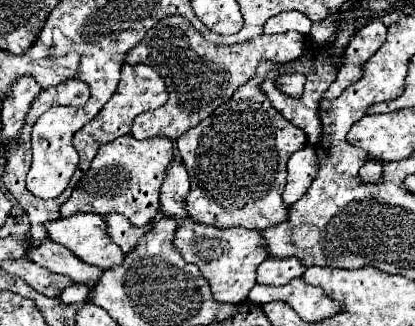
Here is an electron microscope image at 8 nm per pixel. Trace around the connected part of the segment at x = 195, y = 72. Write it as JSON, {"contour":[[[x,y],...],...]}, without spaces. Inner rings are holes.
{"contour":[[[169,16],[155,24],[145,38],[125,54],[125,64],[147,64],[151,66],[167,84],[169,100],[165,106],[137,116],[131,134],[137,140],[151,136],[167,136],[177,140],[191,126],[197,126],[207,118],[219,104],[227,102],[231,94],[243,86],[253,74],[259,60],[273,62],[291,62],[303,54],[305,38],[299,32],[283,32],[275,36],[257,36],[255,40],[233,44],[233,46],[215,46],[201,38],[201,34],[183,18]]]}

